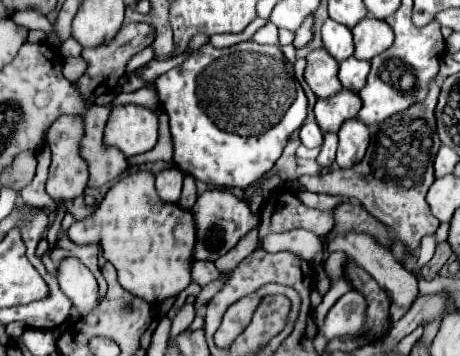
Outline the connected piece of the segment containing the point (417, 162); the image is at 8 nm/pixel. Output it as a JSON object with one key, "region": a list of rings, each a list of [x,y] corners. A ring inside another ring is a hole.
{"region":[[[432,83],[428,97],[420,101],[420,105],[412,105],[412,109],[406,109],[404,113],[398,113],[396,117],[370,127],[370,147],[364,159],[352,169],[334,169],[330,173],[320,173],[314,177],[302,175],[298,177],[298,185],[312,193],[358,199],[370,215],[380,219],[392,231],[392,237],[398,239],[408,253],[414,253],[420,247],[420,239],[424,235],[436,233],[440,225],[426,203],[426,193],[434,183],[434,155],[440,149],[434,119],[438,93],[440,85]],[[344,183],[348,185],[348,193],[344,193]]]}

